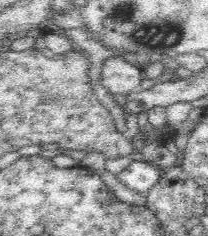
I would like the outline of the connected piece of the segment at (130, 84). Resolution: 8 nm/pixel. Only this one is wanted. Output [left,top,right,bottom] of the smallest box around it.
[101,53,141,96]

